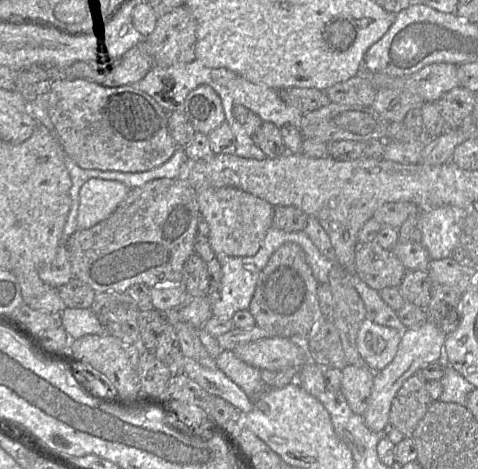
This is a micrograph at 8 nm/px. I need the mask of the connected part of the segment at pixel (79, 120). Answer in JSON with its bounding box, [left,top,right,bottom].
[46,78,178,172]

